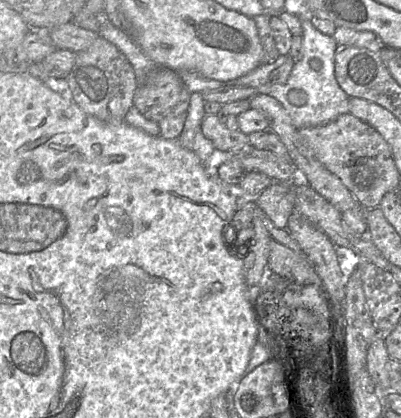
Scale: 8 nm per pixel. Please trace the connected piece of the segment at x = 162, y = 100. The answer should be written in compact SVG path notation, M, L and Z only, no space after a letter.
M159 67L150 72L145 83L138 86L133 106L148 120L154 121L160 128L158 136L175 140L181 134L188 115L191 93L179 74L167 67Z

